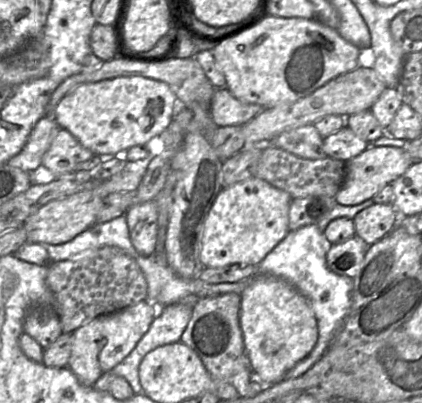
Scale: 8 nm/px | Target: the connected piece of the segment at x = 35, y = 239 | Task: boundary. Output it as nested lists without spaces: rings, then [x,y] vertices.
[[[122,170],[108,180],[99,183],[91,190],[50,201],[31,215],[24,223],[23,227],[26,230],[28,242],[53,245],[69,242],[84,230],[97,224],[96,217],[101,208],[102,200],[106,196],[117,192],[134,192],[138,188],[141,179],[139,175],[133,172]]]

